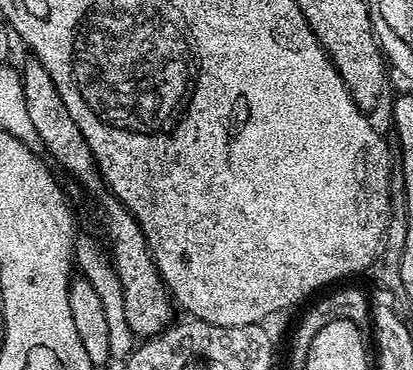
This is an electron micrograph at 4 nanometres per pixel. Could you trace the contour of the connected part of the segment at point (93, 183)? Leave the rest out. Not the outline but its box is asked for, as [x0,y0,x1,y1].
[20,58,104,195]

